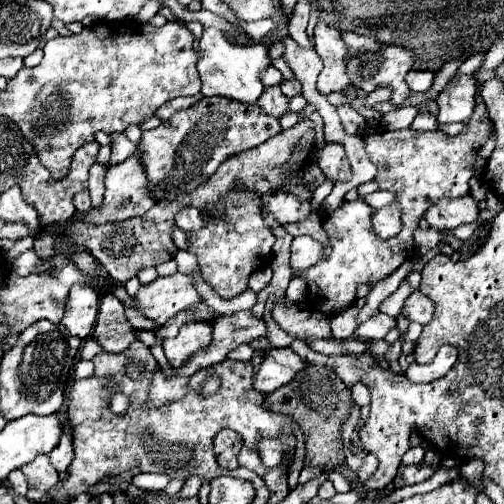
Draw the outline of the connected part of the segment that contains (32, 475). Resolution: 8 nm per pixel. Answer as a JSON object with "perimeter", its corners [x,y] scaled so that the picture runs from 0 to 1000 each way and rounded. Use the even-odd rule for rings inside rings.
{"perimeter":[[[73,905],[65,917],[42,925],[50,948],[54,948],[54,960],[62,968],[73,968],[73,972],[101,972],[113,964],[117,956],[117,940],[113,933],[105,929],[105,921],[97,917],[93,905]]]}

